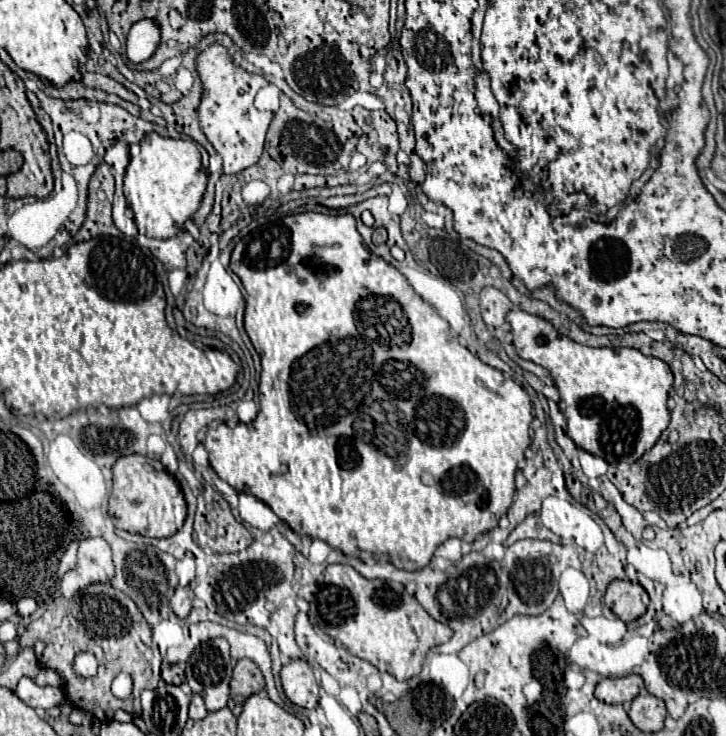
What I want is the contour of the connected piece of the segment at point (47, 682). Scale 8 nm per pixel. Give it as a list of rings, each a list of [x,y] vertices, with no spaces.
[[[43,668],[37,676],[35,676],[35,682],[37,684],[43,684],[43,686],[57,686],[57,688],[63,688],[63,678],[59,672],[51,670],[51,668]]]

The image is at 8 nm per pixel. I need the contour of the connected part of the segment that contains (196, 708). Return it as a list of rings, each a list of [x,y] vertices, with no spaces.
[[[193,694],[193,696],[191,696],[191,706],[189,706],[189,718],[199,720],[199,718],[203,718],[203,716],[207,716],[205,702],[203,702],[203,698],[201,698],[199,694]]]

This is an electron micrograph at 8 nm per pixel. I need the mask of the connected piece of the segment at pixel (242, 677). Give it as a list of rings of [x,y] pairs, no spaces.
[[[243,658],[237,662],[233,668],[233,678],[231,678],[231,698],[235,704],[243,704],[249,696],[261,692],[265,688],[265,680],[257,664],[249,658]]]

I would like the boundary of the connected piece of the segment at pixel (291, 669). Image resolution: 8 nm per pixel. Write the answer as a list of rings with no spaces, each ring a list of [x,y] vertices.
[[[291,660],[281,668],[285,696],[303,708],[315,708],[319,702],[319,684],[305,660]]]

